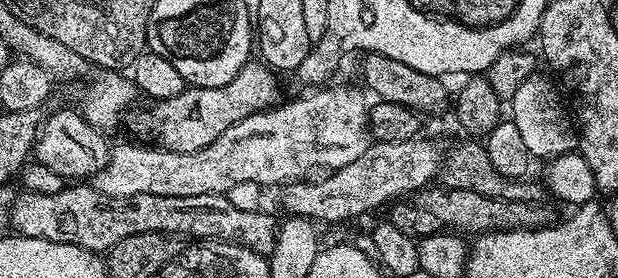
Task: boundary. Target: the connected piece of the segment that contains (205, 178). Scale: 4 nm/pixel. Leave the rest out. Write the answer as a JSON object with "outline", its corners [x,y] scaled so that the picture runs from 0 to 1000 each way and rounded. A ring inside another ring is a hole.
{"outline":[[[544,302],[492,327],[474,363],[461,360],[439,392],[405,414],[366,457],[366,471],[359,471],[340,529],[327,529],[327,543],[290,550],[239,514],[183,518],[172,601],[155,622],[154,673],[165,701],[186,709],[366,701],[372,673],[385,658],[458,673],[469,651],[490,651],[519,615],[560,601],[560,586],[573,586],[579,558],[591,550],[599,518],[599,363],[573,309]]]}

